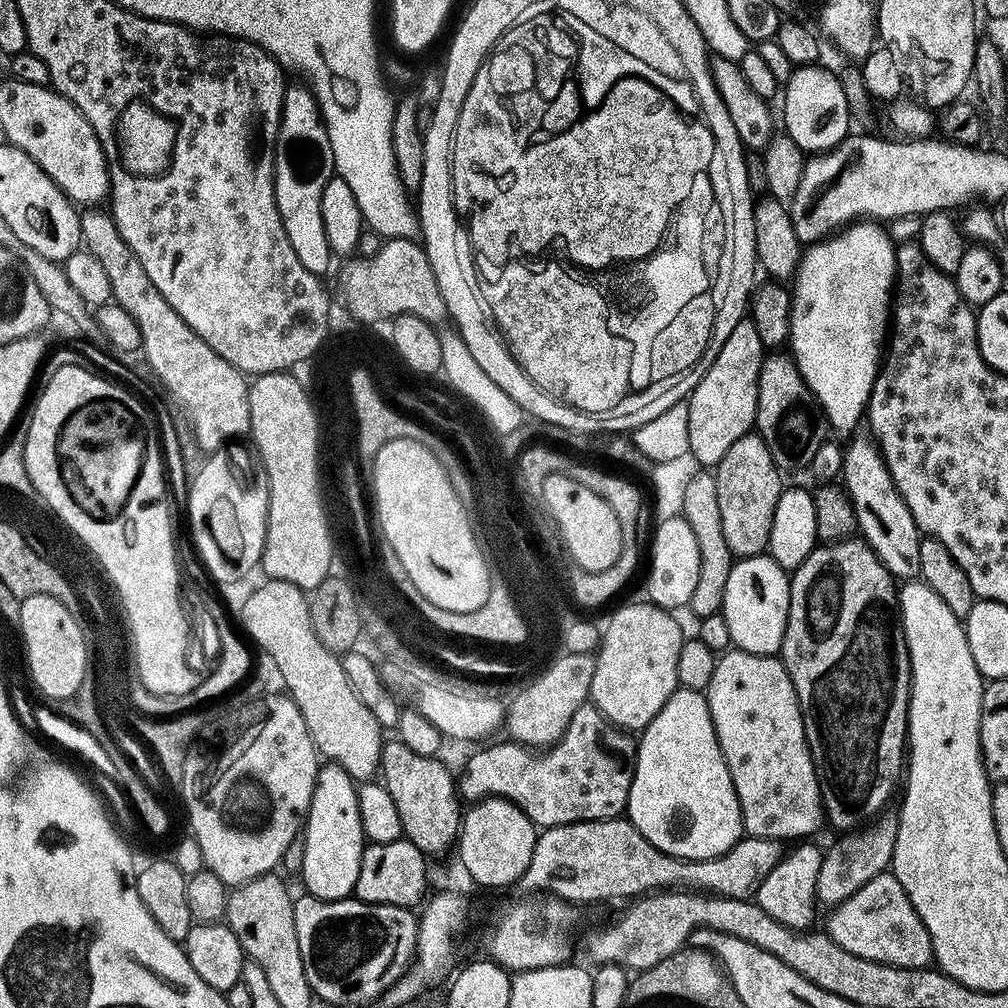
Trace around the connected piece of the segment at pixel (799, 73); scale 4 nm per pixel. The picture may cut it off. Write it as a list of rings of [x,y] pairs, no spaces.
[[[819,63],[793,67],[790,78],[783,81],[784,128],[786,135],[806,154],[829,152],[850,135],[850,117],[842,82],[831,68],[820,68]]]

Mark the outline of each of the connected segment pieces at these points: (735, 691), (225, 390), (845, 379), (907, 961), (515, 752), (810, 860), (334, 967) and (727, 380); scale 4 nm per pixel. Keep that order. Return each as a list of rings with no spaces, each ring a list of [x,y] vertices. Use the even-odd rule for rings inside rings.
[[[729,650],[717,659],[714,678],[710,678],[706,695],[716,737],[738,794],[744,832],[781,842],[811,837],[808,835],[818,831],[820,824],[825,823],[824,804],[820,801],[820,777],[816,775],[812,751],[806,742],[804,711],[800,708],[794,682],[783,660],[776,656]]]
[[[88,206],[80,212],[80,238],[83,247],[90,254],[94,254],[94,258],[98,258],[98,262],[102,264],[102,270],[106,270],[106,278],[110,278],[110,290],[114,303],[122,306],[122,310],[126,310],[126,314],[134,318],[140,331],[144,360],[148,363],[149,370],[160,379],[159,387],[161,389],[164,387],[184,407],[184,412],[192,423],[192,432],[196,435],[197,442],[205,448],[205,453],[211,454],[217,448],[227,445],[229,443],[227,440],[232,440],[243,432],[245,435],[251,429],[249,381],[245,373],[239,372],[233,364],[226,362],[226,358],[214,354],[214,350],[210,350],[210,346],[206,346],[206,342],[202,342],[202,338],[198,338],[198,334],[194,334],[194,330],[190,330],[186,322],[182,322],[174,306],[170,306],[170,302],[162,298],[154,282],[146,278],[146,270],[142,270],[142,262],[134,258],[130,246],[126,246],[126,242],[118,234],[118,226],[112,221],[111,215],[105,209],[103,212],[102,209],[103,207],[100,206]]]
[[[853,222],[818,243],[807,245],[791,281],[790,355],[806,386],[810,386],[820,411],[827,416],[831,431],[843,438],[851,437],[857,431],[856,423],[859,420],[861,423],[868,407],[868,399],[882,363],[886,333],[890,328],[895,282],[896,244],[876,222]]]
[[[891,871],[866,882],[862,890],[850,894],[850,898],[829,912],[832,913],[828,916],[826,931],[842,950],[850,950],[850,954],[899,968],[926,968],[933,963],[932,940],[926,926]]]
[[[586,702],[574,710],[574,718],[570,718],[560,741],[543,754],[533,754],[525,745],[515,742],[492,744],[481,752],[480,749],[473,751],[458,776],[459,795],[468,802],[502,796],[517,804],[540,830],[579,820],[615,820],[623,817],[628,807],[632,770],[636,763],[637,741],[628,736],[631,735],[625,729],[611,724],[595,704]]]
[[[800,842],[789,847],[781,856],[778,866],[766,874],[762,886],[758,886],[754,900],[770,914],[770,918],[778,918],[782,926],[797,930],[808,930],[813,927],[812,919],[816,916],[818,901],[816,899],[816,883],[818,882],[818,870],[822,866],[824,852],[812,842]]]
[[[311,894],[297,895],[294,900],[294,934],[298,934],[298,950],[302,954],[302,970],[306,970],[306,982],[310,982],[312,995],[317,1001],[325,1000],[328,1004],[368,1004],[379,1001],[384,991],[408,969],[416,955],[416,939],[418,938],[418,916],[413,909],[386,906],[385,904],[367,904],[355,898],[343,900],[320,900]]]
[[[751,318],[734,326],[730,338],[722,346],[714,366],[704,372],[698,386],[687,397],[689,408],[689,452],[700,466],[714,466],[738,442],[738,438],[749,435],[756,423],[758,406],[758,378],[766,349],[758,339],[758,329]]]

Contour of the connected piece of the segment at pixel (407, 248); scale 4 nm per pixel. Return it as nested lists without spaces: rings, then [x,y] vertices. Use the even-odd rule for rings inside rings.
[[[385,239],[380,245],[378,254],[352,258],[345,264],[348,265],[340,272],[340,288],[344,291],[342,303],[348,308],[354,321],[373,326],[380,319],[421,316],[427,324],[440,326],[440,323],[448,320],[446,302],[442,298],[442,290],[438,290],[438,278],[434,278],[434,270],[430,270],[430,258],[426,258],[423,247],[415,239]]]

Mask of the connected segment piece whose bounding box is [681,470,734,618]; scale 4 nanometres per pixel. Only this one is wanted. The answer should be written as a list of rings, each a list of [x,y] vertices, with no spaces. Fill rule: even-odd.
[[[700,470],[686,485],[683,495],[681,513],[684,520],[694,530],[694,539],[698,542],[698,582],[687,607],[696,618],[720,612],[724,607],[726,582],[730,579],[730,570],[734,557],[726,538],[722,535],[722,514],[718,511],[718,482],[715,475],[708,470]]]

